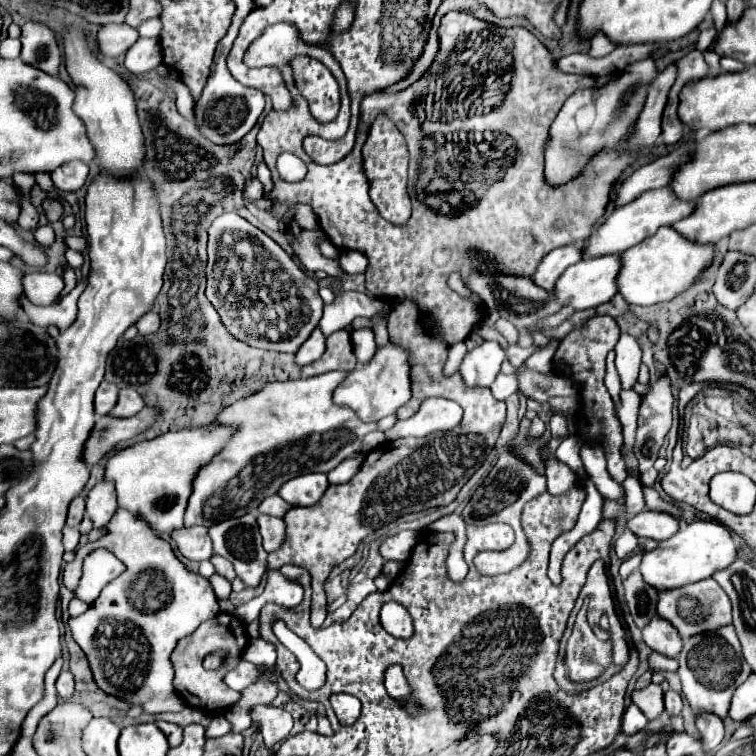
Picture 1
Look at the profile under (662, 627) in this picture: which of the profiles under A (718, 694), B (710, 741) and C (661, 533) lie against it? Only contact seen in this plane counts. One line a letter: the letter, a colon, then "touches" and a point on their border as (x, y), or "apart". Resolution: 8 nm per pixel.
A: touches (680, 650)
B: apart
C: apart

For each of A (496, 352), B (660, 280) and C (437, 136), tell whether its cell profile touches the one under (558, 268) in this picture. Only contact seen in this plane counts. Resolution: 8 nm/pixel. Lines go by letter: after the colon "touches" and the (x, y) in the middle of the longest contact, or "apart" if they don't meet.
A: apart
B: apart
C: touches (553, 249)

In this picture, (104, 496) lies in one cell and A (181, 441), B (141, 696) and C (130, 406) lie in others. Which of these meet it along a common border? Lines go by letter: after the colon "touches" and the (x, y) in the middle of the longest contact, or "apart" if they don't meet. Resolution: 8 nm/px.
A: touches (113, 488)
B: touches (111, 517)
C: apart

